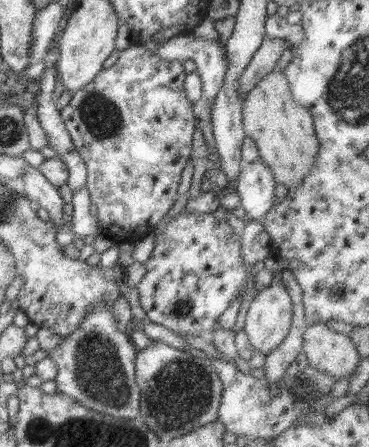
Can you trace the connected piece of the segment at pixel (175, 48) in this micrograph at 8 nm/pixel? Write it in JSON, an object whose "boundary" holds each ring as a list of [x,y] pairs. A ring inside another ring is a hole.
{"boundary":[[[188,33],[174,36],[154,49],[153,52],[166,61],[193,61],[196,64],[194,72],[201,79],[203,95],[208,98],[210,106],[214,103],[227,70],[227,63],[223,58],[225,51],[220,42],[203,40]]]}

